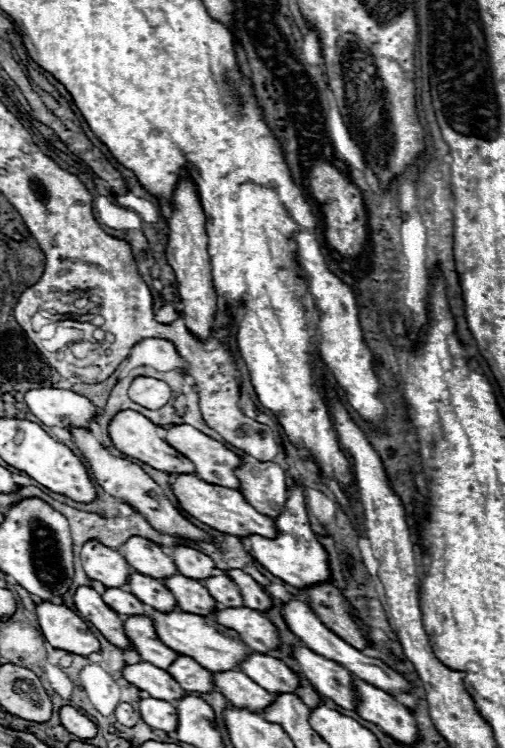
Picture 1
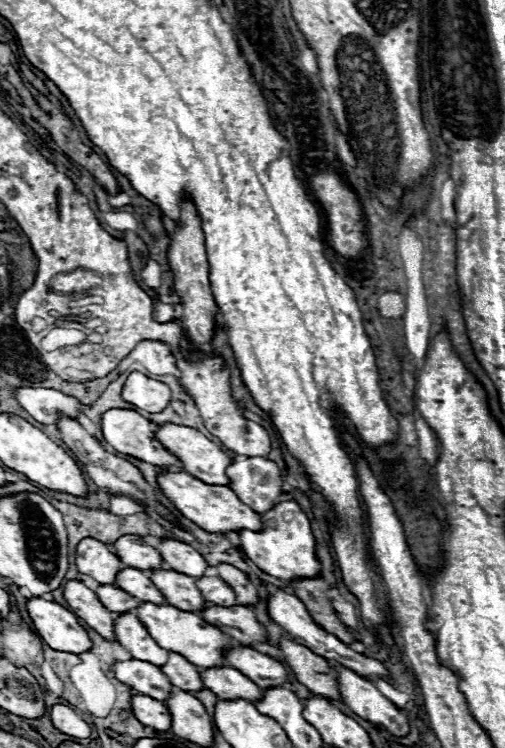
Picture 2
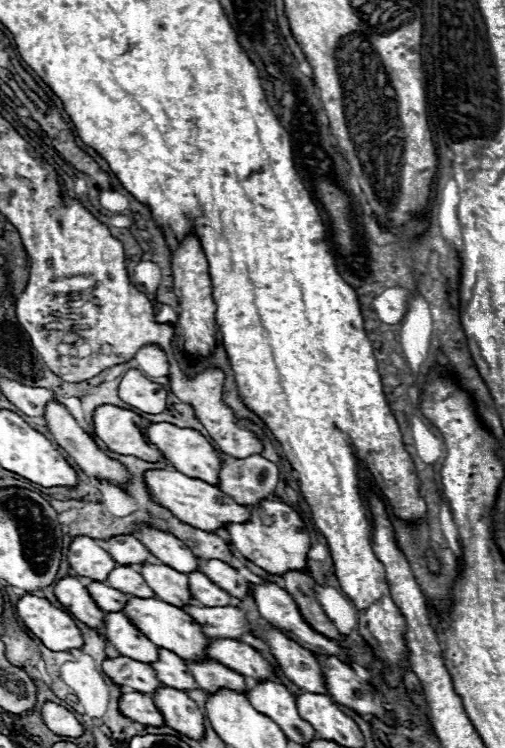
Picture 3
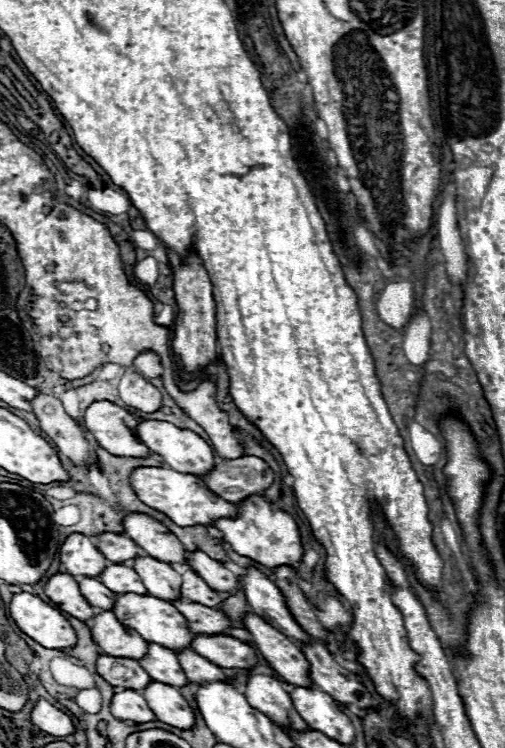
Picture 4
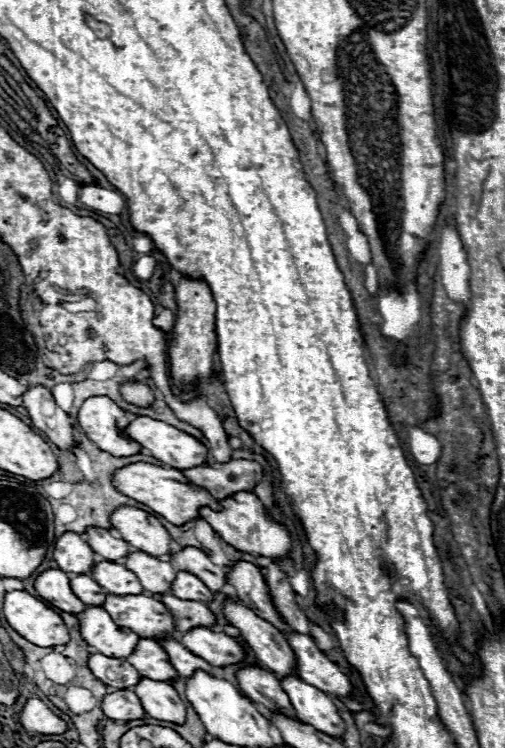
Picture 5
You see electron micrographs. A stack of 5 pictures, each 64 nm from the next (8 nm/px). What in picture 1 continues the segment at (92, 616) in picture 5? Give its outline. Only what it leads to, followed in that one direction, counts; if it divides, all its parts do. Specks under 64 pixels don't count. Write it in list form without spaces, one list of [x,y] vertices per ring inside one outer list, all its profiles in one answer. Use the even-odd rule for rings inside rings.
[[[128,616],[124,620],[124,628],[126,628],[126,634],[132,640],[134,648],[138,650],[140,658],[144,662],[156,664],[156,668],[166,670],[168,664],[172,664],[172,660],[176,660],[176,656],[180,656],[178,652],[168,648],[158,638],[154,622],[150,616]]]

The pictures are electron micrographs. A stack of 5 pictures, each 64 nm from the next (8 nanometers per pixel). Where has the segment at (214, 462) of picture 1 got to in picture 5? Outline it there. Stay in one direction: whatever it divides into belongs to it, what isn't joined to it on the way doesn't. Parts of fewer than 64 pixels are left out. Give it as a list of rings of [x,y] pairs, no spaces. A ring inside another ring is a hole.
[[[138,416],[124,430],[130,440],[136,440],[154,458],[176,470],[204,466],[208,448],[194,436],[148,416]]]

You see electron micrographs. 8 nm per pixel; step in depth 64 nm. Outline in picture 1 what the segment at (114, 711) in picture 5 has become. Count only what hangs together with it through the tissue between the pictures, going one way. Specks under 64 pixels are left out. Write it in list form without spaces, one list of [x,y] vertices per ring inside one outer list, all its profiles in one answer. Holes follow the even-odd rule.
[[[142,698],[140,700],[140,716],[150,728],[156,728],[156,730],[176,732],[176,728],[178,728],[178,712],[166,700]]]

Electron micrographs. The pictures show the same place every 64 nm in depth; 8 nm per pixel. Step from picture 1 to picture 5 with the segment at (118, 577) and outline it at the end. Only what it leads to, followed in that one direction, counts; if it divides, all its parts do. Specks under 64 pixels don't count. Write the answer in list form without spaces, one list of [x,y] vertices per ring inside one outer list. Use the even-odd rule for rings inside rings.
[[[66,532],[56,540],[54,560],[66,574],[92,572],[96,564],[96,554],[90,544],[76,532]]]

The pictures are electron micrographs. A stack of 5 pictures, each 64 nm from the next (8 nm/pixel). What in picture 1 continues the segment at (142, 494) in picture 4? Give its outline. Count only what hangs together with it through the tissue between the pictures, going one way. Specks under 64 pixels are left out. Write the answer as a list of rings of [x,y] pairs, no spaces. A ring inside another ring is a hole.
[[[178,474],[176,476],[176,484],[172,484],[172,490],[182,506],[182,510],[194,518],[198,518],[200,522],[208,524],[210,528],[216,528],[224,534],[232,534],[238,538],[244,536],[268,536],[268,538],[276,538],[278,530],[276,530],[276,522],[266,516],[260,514],[256,508],[250,506],[250,502],[246,502],[246,498],[238,492],[238,490],[230,490],[230,488],[222,488],[216,484],[208,484],[192,474]]]

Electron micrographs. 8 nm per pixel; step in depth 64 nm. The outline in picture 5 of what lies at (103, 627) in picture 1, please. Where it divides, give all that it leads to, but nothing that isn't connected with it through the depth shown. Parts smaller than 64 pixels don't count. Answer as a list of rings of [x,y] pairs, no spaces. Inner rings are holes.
[[[46,570],[34,580],[36,592],[50,602],[52,606],[68,612],[68,614],[80,614],[84,612],[86,604],[72,592],[70,578],[62,570]]]

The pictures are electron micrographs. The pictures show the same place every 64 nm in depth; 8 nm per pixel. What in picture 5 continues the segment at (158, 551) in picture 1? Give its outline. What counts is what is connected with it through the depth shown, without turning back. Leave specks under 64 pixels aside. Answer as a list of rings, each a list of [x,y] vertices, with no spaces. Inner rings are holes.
[[[88,528],[84,538],[92,546],[92,550],[104,560],[126,558],[132,550],[132,546],[126,540],[122,540],[120,536],[114,536],[110,530],[104,530],[104,528]]]

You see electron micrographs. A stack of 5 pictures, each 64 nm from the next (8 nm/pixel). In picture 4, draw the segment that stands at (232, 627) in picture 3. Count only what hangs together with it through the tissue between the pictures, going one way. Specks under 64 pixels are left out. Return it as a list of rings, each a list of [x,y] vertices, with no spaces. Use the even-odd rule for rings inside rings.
[[[178,600],[172,604],[176,604],[176,608],[182,612],[194,634],[214,636],[214,634],[224,634],[224,630],[232,628],[232,620],[218,608],[208,608],[198,602],[186,602],[186,600]]]

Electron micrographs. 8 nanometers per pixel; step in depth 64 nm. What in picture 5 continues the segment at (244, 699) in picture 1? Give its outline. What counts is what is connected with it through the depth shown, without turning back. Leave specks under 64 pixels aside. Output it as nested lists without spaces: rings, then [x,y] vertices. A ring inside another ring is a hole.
[[[168,638],[168,640],[160,642],[160,644],[162,644],[164,650],[168,652],[172,666],[178,670],[178,674],[180,674],[182,678],[192,676],[196,670],[204,670],[204,672],[212,674],[212,666],[210,666],[206,660],[202,660],[200,656],[194,656],[190,650],[186,650],[178,640]]]

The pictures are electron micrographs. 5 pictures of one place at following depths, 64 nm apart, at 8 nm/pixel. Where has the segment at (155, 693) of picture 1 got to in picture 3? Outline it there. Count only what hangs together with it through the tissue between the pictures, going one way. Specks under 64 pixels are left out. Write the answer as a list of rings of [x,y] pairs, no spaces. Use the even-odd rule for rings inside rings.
[[[126,656],[120,658],[108,658],[102,664],[104,674],[108,674],[116,684],[144,692],[144,694],[154,694],[160,686],[164,686],[158,678],[156,672],[150,664],[138,662],[138,660],[128,660]]]

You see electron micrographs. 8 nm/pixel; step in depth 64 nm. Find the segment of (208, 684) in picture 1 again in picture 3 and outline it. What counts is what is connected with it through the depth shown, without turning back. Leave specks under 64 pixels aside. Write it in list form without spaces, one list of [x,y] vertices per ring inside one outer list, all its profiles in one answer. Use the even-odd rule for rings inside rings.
[[[160,648],[160,660],[152,662],[152,668],[156,668],[156,676],[160,676],[160,682],[164,682],[166,686],[180,690],[196,690],[196,680],[190,674],[186,662],[170,650]]]

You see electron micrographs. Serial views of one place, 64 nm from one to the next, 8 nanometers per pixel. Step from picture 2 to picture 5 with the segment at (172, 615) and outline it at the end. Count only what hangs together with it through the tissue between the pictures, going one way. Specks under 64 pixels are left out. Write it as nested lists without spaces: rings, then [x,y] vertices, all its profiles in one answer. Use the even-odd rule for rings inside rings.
[[[108,594],[102,606],[116,624],[124,628],[132,628],[140,638],[164,640],[172,636],[180,640],[180,632],[176,630],[176,622],[172,612],[154,596],[144,594]]]

